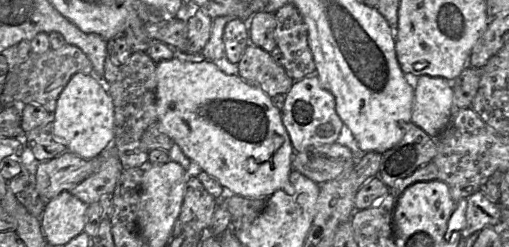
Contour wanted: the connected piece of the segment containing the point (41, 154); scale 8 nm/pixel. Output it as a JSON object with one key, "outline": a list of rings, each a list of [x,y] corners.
{"outline":[[[52,114],[50,122],[16,138],[28,146],[38,162],[51,160],[67,151],[66,146],[53,134]]]}

